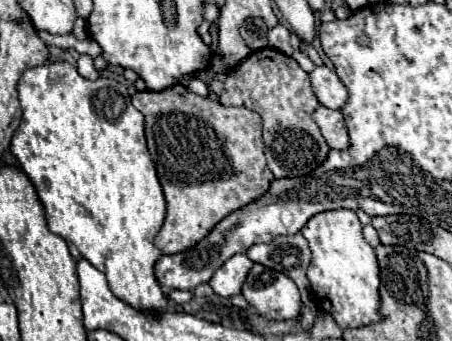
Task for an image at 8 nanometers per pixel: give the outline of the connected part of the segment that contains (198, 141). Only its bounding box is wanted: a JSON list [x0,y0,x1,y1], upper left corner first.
[133,85,275,255]

